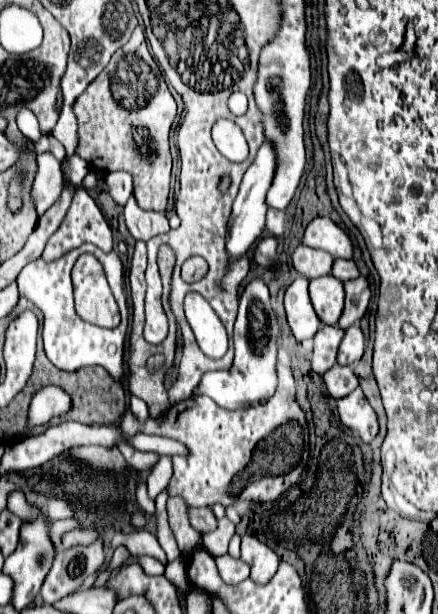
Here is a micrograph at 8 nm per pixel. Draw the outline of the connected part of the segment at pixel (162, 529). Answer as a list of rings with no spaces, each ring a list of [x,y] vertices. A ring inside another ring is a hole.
[[[166,490],[158,494],[156,498],[156,538],[162,546],[162,550],[166,552],[166,558],[168,562],[176,560],[180,556],[180,550],[178,550],[178,544],[176,544],[176,538],[168,526],[168,516],[166,516],[166,500],[168,500],[168,494]]]

